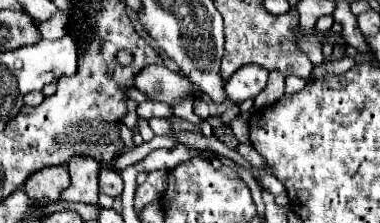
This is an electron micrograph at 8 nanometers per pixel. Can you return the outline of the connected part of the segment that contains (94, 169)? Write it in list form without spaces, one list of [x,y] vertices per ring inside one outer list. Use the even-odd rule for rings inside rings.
[[[75,156],[71,162],[67,162],[67,168],[71,174],[71,186],[61,194],[61,200],[97,204],[101,164],[91,156]]]

